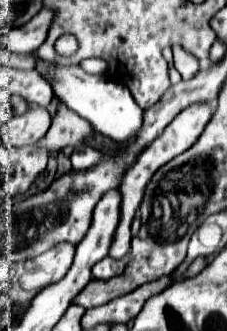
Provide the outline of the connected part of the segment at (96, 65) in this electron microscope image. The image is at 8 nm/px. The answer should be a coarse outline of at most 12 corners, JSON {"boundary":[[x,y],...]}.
{"boundary":[[85,59],[81,67],[91,74],[107,73],[103,59]]}

